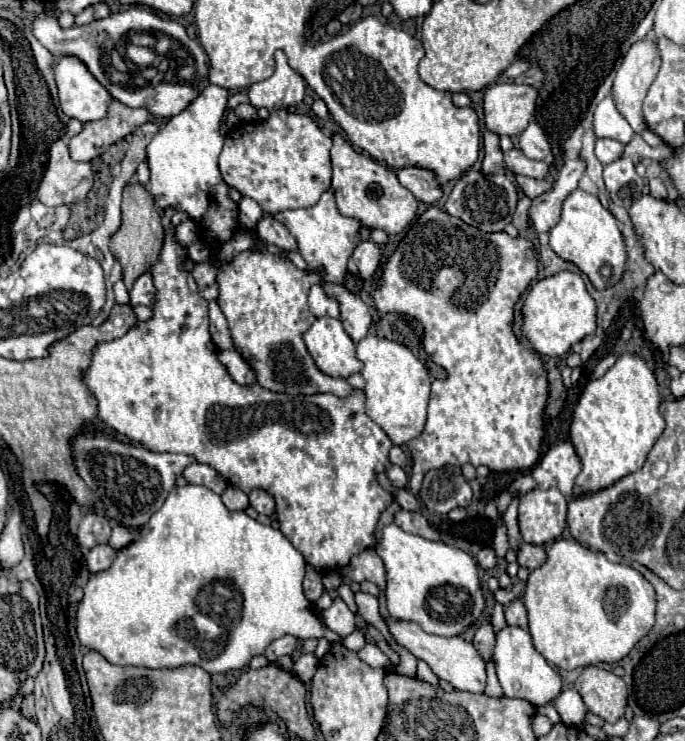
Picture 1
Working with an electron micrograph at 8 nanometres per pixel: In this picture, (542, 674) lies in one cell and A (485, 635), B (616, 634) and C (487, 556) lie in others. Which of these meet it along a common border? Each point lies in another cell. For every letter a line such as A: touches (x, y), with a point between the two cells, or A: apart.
A: touches (493, 646)
B: touches (539, 651)
C: apart

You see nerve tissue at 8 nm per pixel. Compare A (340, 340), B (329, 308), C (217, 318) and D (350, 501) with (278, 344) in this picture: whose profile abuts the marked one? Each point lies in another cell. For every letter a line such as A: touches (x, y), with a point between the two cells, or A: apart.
A: touches (313, 359)
B: touches (307, 301)
C: touches (227, 324)
D: touches (302, 393)

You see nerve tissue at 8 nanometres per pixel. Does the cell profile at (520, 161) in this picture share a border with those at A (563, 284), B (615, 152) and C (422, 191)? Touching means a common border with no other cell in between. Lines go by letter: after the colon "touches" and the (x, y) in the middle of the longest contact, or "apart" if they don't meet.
A: apart
B: apart
C: apart

